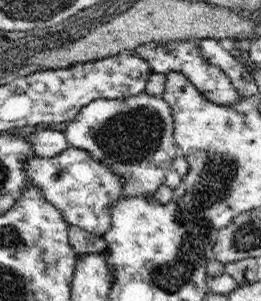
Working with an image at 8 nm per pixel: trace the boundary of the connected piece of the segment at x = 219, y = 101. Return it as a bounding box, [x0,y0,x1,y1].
[133,39,240,106]

